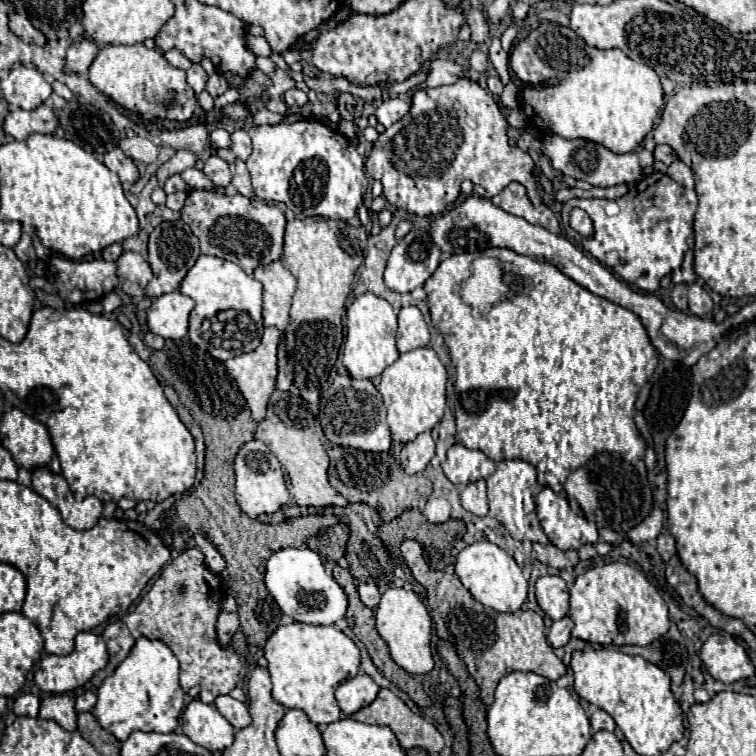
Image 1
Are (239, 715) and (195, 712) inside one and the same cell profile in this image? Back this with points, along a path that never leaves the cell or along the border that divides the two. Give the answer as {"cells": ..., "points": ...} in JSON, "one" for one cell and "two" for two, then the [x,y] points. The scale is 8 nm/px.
{"cells":"two","points":[[212,704],[229,721],[229,724],[231,724],[231,726],[233,726],[233,728],[237,730]]}

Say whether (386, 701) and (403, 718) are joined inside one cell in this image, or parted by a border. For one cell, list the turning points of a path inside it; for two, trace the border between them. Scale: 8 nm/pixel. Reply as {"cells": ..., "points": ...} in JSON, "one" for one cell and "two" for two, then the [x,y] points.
{"cells":"one","points":[[394,711]]}

